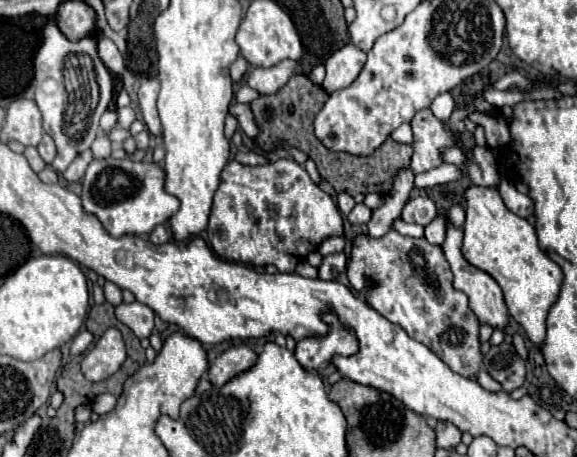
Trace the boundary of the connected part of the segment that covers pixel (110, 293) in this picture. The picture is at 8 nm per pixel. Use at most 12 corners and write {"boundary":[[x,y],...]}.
{"boundary":[[107,282],[105,300],[119,306],[123,302],[121,288],[113,282]]}

